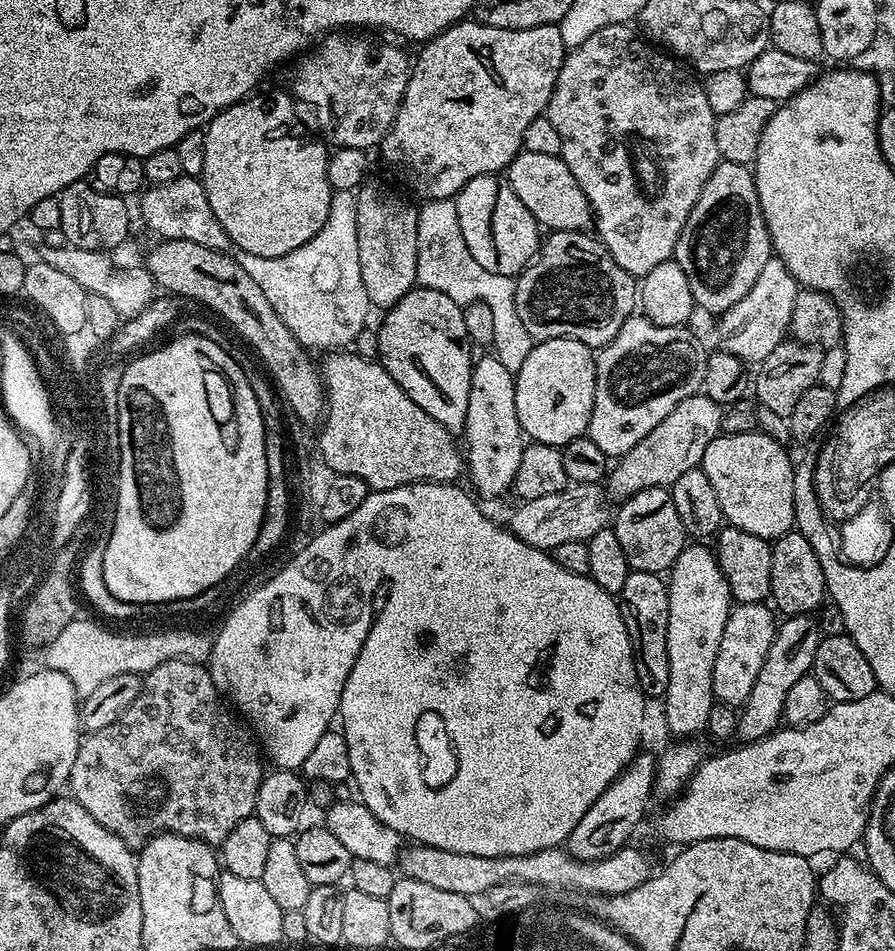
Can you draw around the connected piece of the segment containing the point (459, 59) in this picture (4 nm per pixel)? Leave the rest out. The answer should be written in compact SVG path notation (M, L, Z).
M465 18L459 24L451 24L443 32L439 32L435 38L423 45L420 57L415 57L410 68L408 85L404 91L404 97L400 103L400 109L396 115L396 121L392 129L384 135L380 141L379 151L384 151L384 160L388 164L400 164L400 180L416 196L421 196L421 201L451 200L457 192L461 192L470 182L479 176L490 176L500 174L512 163L515 156L519 156L524 147L524 131L534 118L538 118L547 109L554 82L558 82L558 70L562 70L562 62L566 55L566 47L563 44L562 34L555 24L546 26L534 26L526 30L506 30L479 24L475 18Z

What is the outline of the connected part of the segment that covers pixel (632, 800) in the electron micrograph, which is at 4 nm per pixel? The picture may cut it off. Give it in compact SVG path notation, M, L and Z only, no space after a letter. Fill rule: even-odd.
M637 751L628 767L617 776L614 783L607 788L582 814L582 822L574 826L566 841L566 850L576 860L601 860L612 856L629 843L632 831L640 824L644 816L644 807L648 799L653 799L654 778L656 777L656 756L653 753Z

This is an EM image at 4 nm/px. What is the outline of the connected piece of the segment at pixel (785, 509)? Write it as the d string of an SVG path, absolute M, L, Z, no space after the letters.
M761 430L746 434L719 434L706 447L702 467L714 494L718 494L720 509L724 511L724 520L731 527L741 528L750 534L758 534L763 540L772 542L777 536L785 536L793 531L794 518L794 460L788 457L789 449Z

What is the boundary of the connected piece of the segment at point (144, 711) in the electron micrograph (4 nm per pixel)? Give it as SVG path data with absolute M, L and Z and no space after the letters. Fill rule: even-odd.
M183 658L162 662L143 677L138 698L134 698L134 702L128 707L126 714L122 714L122 718L110 722L110 726L106 726L102 730L87 733L81 739L80 748L76 751L74 758L74 766L68 775L67 787L72 788L71 799L77 800L86 810L86 814L90 814L90 818L94 818L94 822L102 822L102 826L106 826L106 830L110 830L118 838L122 838L122 842L133 850L143 848L152 837L158 836L162 832L172 832L176 836L188 836L192 840L202 840L209 846L223 844L226 834L230 834L230 830L234 830L234 826L238 826L238 822L242 822L246 817L255 813L258 786L266 775L266 768L260 765L262 752L253 733L235 715L232 717L228 713L227 707L229 708L229 705L222 699L221 692L216 689L212 675L208 673L204 664L195 664Z

